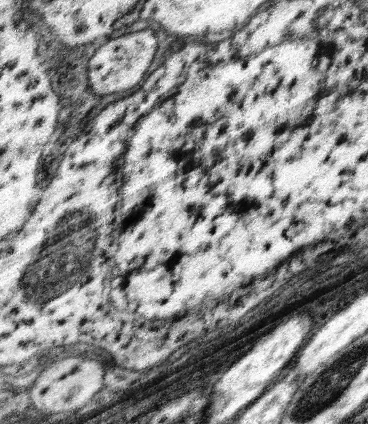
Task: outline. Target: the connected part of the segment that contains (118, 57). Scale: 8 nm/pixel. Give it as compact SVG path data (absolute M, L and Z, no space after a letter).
M152 30L132 32L126 36L108 40L104 46L100 46L98 54L90 62L90 80L96 94L104 96L104 94L114 94L114 92L122 92L136 86L148 72L148 66L154 60L156 48L158 48L158 38Z

